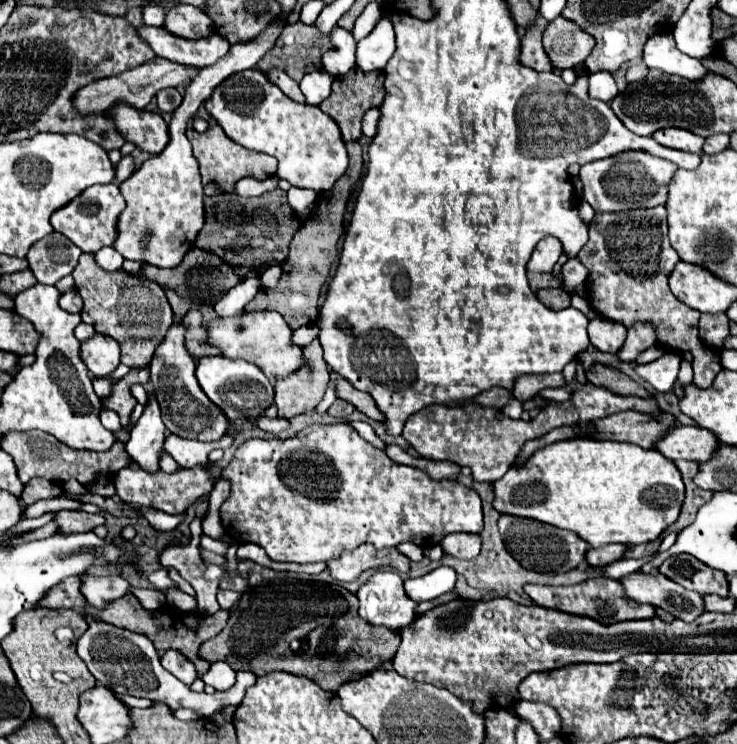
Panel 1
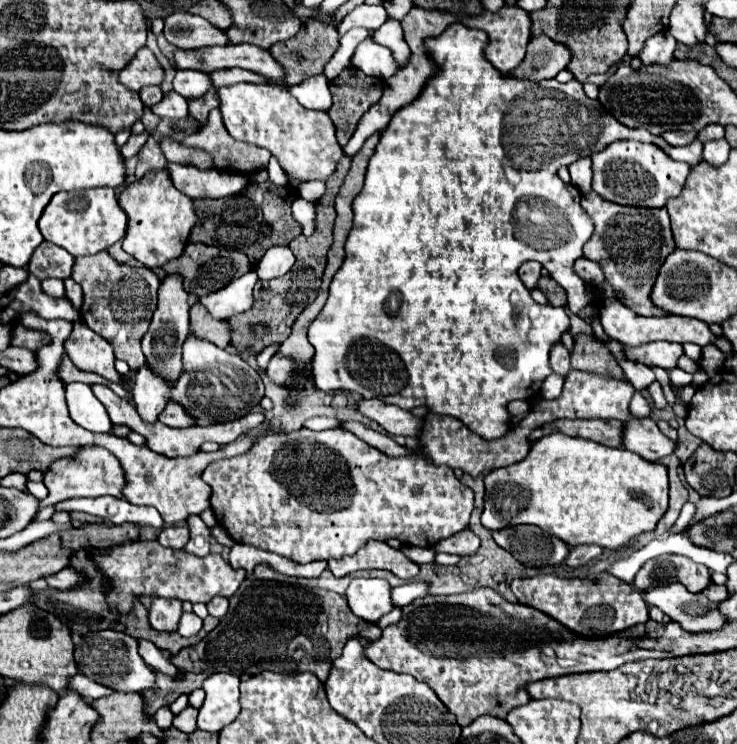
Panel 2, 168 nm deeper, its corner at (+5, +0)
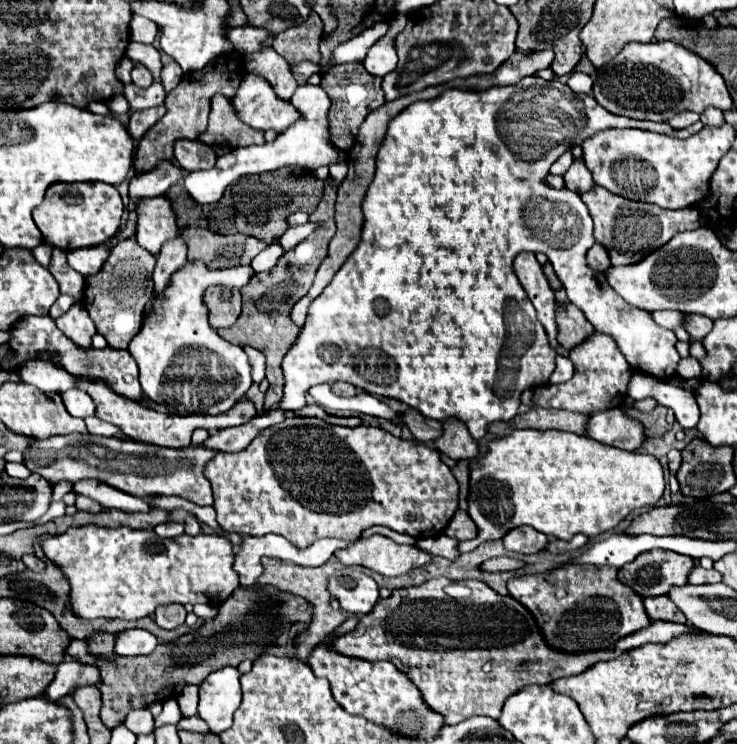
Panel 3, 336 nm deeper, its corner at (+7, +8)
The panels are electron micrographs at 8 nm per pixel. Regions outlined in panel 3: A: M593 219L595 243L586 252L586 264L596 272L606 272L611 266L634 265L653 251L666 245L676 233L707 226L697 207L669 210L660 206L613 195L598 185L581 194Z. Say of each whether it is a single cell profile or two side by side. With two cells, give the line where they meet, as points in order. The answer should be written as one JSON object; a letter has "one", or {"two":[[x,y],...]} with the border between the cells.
{"A":{"two":[[595,242],[605,250],[611,265]]}}

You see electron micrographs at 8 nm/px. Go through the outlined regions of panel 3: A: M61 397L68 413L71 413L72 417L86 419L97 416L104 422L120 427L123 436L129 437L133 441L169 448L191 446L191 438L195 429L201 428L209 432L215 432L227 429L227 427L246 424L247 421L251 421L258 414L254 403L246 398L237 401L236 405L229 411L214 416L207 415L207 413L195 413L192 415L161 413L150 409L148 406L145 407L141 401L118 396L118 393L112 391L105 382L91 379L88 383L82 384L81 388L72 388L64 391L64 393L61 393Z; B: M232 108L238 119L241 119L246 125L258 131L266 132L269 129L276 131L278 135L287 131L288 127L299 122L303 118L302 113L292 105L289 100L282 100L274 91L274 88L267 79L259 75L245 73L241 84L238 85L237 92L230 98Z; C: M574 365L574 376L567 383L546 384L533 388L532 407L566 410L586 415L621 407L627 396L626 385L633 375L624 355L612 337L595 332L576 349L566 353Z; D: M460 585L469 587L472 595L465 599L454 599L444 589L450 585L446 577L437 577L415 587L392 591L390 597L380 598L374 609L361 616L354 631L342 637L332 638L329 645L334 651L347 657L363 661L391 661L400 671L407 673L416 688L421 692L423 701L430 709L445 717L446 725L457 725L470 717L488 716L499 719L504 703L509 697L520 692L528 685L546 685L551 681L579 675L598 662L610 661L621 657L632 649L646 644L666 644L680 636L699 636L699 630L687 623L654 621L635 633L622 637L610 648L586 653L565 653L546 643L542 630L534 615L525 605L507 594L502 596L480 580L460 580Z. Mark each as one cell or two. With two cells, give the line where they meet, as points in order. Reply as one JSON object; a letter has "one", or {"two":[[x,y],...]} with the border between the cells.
{"A":{"two":[[80,388],[91,398],[96,415]]},"B":"one","C":"one","D":"one"}

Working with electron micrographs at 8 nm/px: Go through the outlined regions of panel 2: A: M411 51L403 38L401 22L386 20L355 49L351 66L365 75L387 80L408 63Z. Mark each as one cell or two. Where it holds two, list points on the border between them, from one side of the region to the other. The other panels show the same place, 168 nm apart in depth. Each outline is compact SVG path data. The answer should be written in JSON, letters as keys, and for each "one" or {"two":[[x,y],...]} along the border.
{"A":{"two":[[371,35],[371,38],[376,43],[382,44],[393,54],[399,67]]}}

